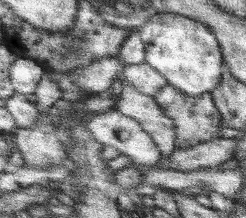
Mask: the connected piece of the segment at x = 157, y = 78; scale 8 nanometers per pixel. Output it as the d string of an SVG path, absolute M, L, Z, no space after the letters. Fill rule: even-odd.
M140 63L136 65L126 64L121 76L109 87L113 98L118 99L123 90L123 83L128 82L135 87L140 93L147 96L156 95L162 87L169 83L167 79L158 73L151 65Z

